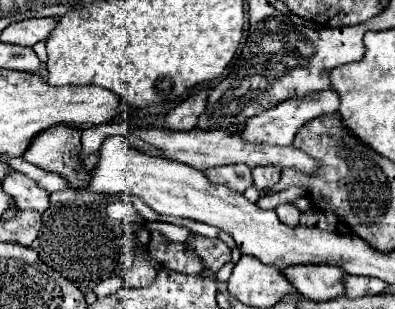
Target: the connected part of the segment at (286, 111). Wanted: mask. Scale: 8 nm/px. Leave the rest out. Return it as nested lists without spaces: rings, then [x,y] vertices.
[[[320,90],[320,92],[306,94],[306,96],[296,96],[292,100],[284,100],[284,104],[278,104],[278,106],[270,108],[268,112],[248,120],[242,136],[250,144],[252,142],[264,142],[264,144],[272,144],[272,146],[290,146],[298,128],[302,128],[308,120],[312,120],[320,114],[334,114],[338,110],[338,104],[340,104],[338,94],[330,92],[330,90]]]

